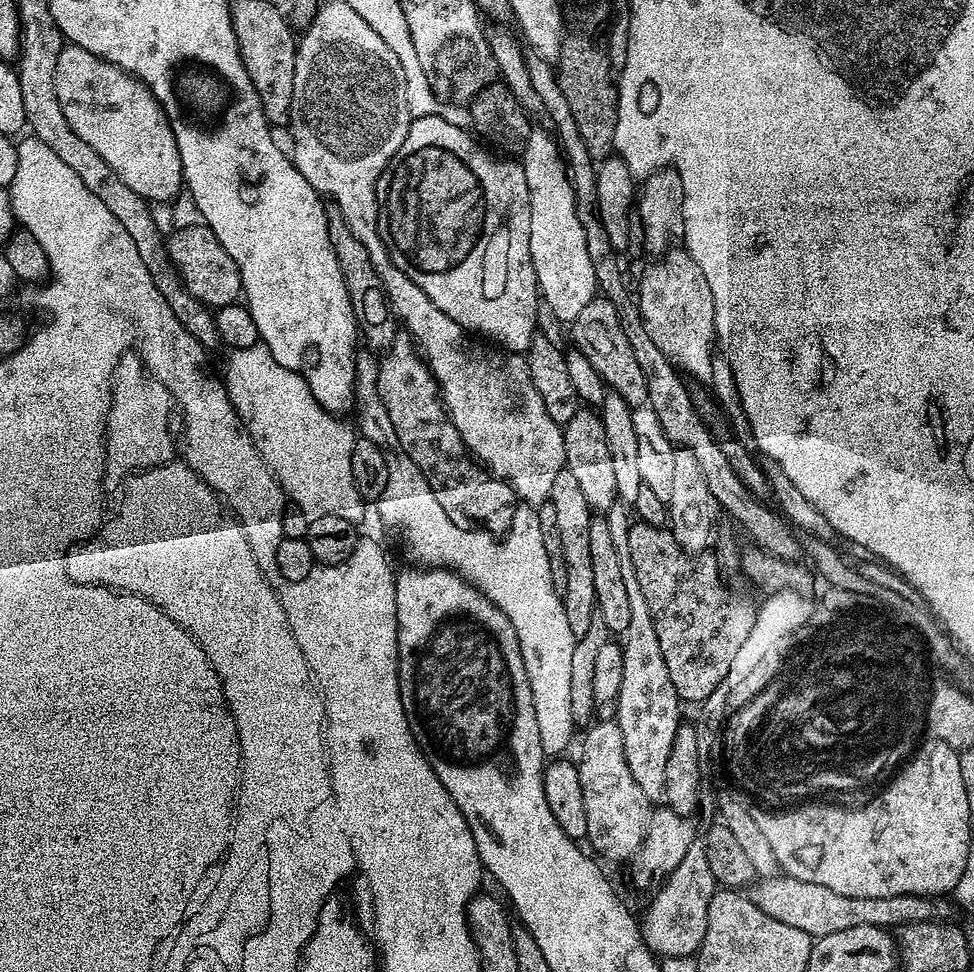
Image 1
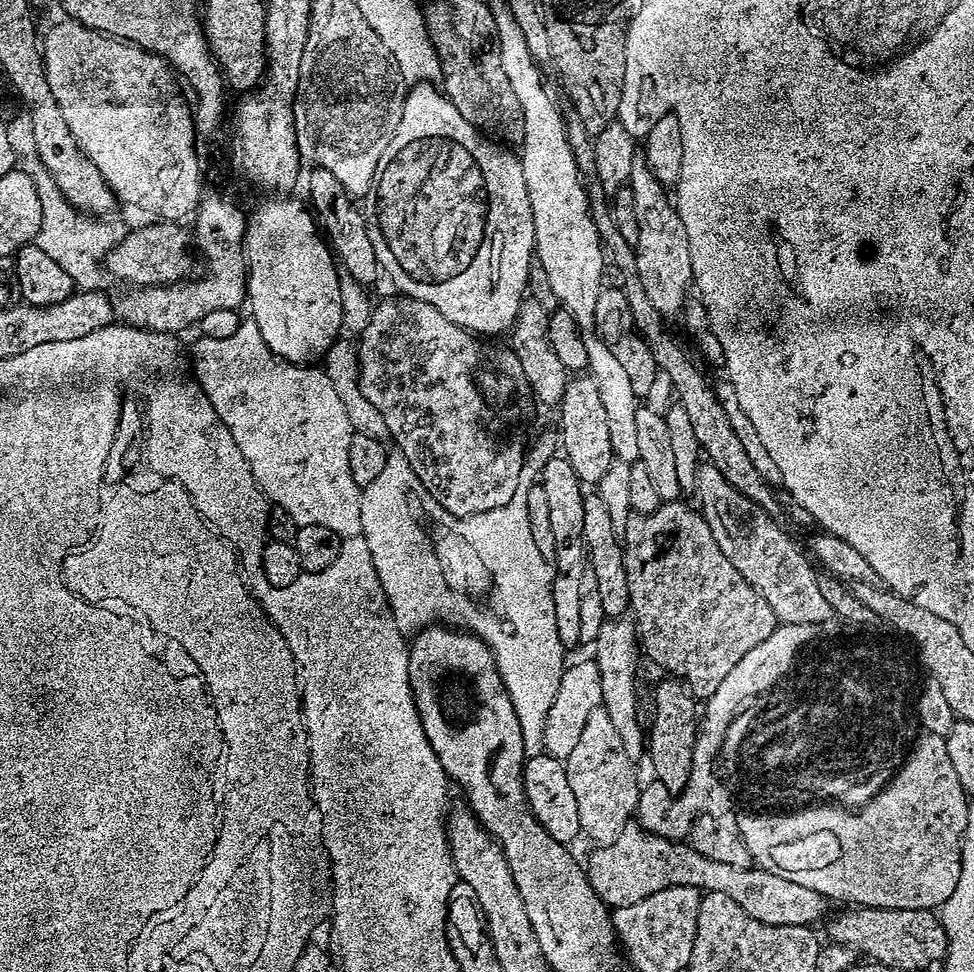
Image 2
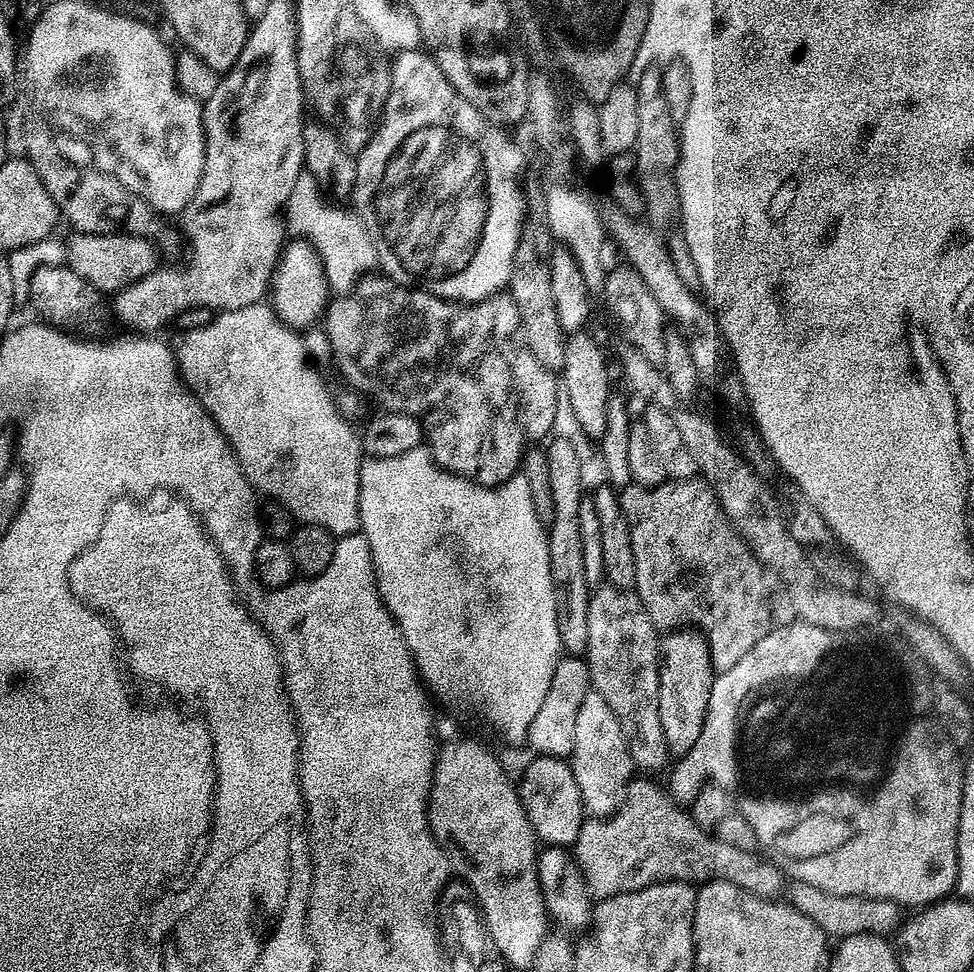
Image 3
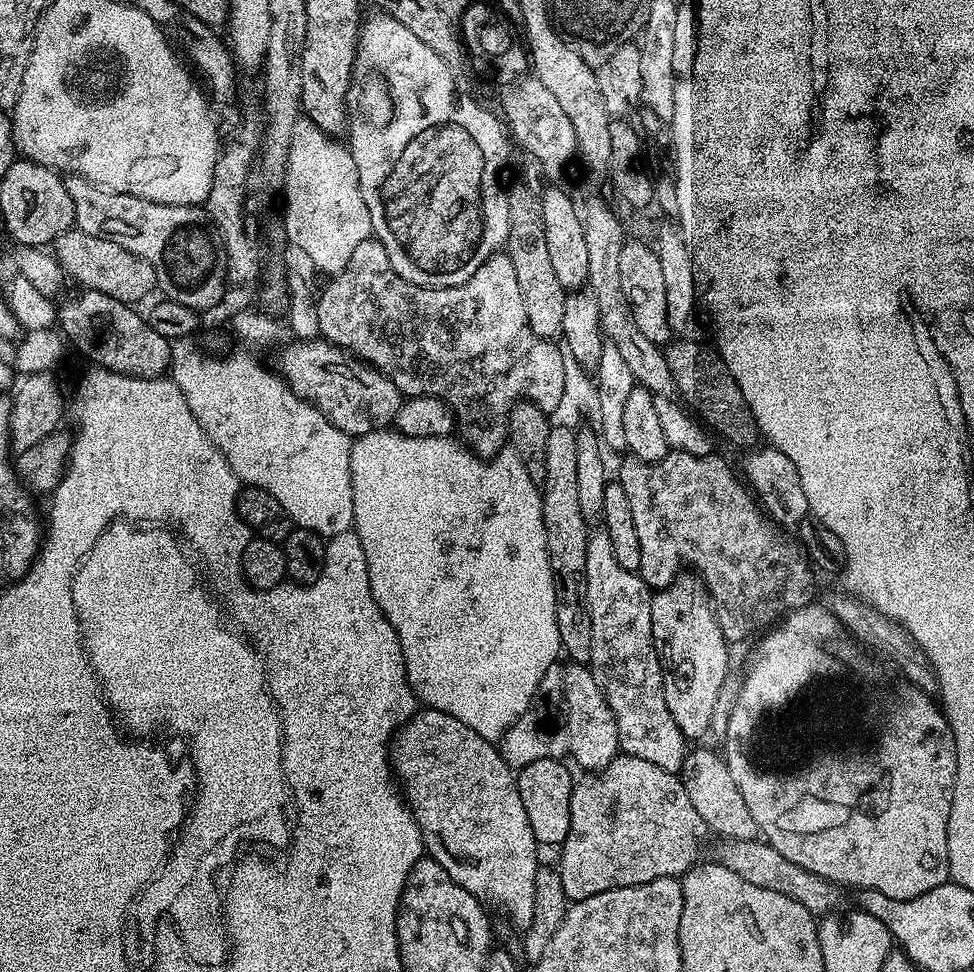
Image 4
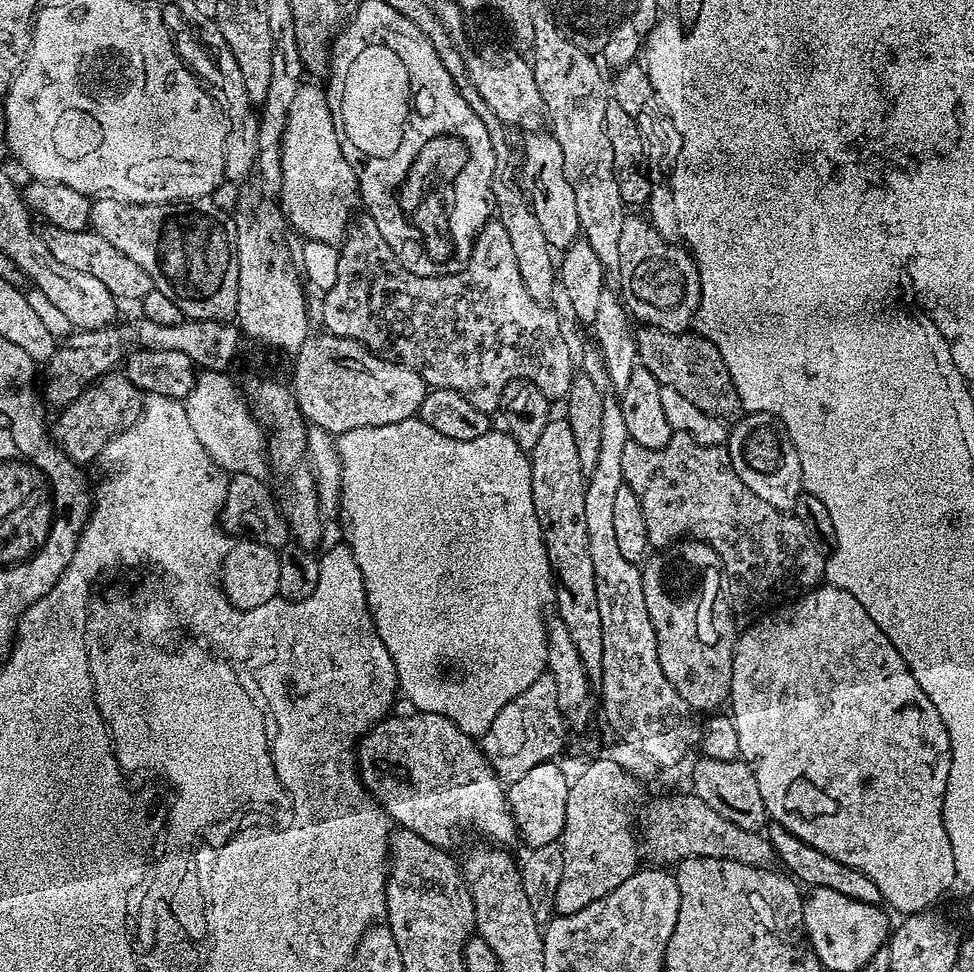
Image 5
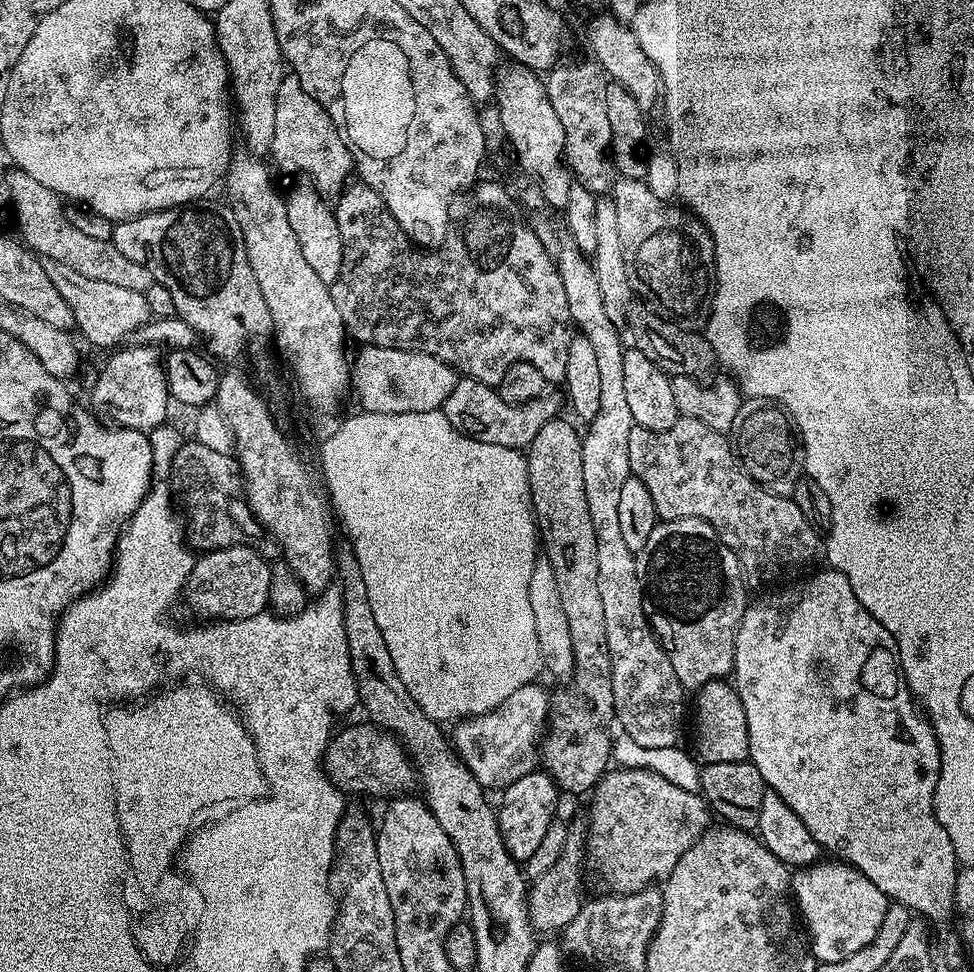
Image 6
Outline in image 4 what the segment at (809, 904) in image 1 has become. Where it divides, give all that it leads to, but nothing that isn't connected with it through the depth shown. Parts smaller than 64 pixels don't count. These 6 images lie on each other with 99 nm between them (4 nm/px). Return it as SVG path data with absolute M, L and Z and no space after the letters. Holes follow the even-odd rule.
M617 754L608 765L599 772L589 775L588 780L584 780L575 785L570 798L570 834L566 834L560 852L560 864L558 871L562 878L562 890L566 890L569 901L593 898L594 895L602 894L603 891L614 890L620 887L634 887L642 883L653 882L658 878L677 877L683 878L691 868L695 867L701 859L700 847L704 844L706 829L702 818L698 818L698 810L694 810L694 805L690 802L690 794L686 794L686 786L683 779L677 773L664 770L656 766L654 762L648 762L643 758L636 758L625 754Z

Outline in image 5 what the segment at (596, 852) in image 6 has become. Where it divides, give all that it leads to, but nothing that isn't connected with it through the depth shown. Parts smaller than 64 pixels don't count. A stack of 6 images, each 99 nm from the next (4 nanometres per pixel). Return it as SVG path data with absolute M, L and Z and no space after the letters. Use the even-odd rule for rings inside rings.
M664 796L648 808L648 817L642 828L642 848L653 856L660 866L675 866L686 858L726 858L742 862L746 866L767 868L776 860L776 851L763 831L751 832L726 822L722 814L710 810L702 798L688 796Z

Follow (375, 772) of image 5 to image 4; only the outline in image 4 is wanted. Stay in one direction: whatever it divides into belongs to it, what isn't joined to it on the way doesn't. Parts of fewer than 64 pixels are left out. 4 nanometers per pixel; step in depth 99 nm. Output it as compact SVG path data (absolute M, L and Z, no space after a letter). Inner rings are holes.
M424 708L417 711L415 716L396 733L390 745L390 763L395 779L402 785L402 795L408 809L412 812L424 836L427 855L438 861L446 870L446 874L450 874L450 878L454 878L454 882L458 882L458 886L465 888L475 900L480 901L489 909L497 908L498 911L505 912L520 927L520 930L528 929L534 918L534 882L538 867L538 861L536 861L538 845L534 838L534 830L530 830L530 818L526 818L526 806L522 806L522 794L518 794L517 773L504 761L499 747L493 741L482 738L482 734L474 734L474 730L470 730L470 726L465 726L463 722L458 722L458 718L450 718L450 714L442 714L442 710Z

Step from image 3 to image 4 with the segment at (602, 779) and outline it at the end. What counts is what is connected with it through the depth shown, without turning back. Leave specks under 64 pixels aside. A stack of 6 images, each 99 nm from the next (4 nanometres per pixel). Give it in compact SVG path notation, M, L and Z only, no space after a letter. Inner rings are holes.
M568 662L564 669L564 717L568 735L568 756L576 759L577 769L585 768L585 773L595 774L606 767L621 751L618 725L610 706L594 682L594 674L588 664Z

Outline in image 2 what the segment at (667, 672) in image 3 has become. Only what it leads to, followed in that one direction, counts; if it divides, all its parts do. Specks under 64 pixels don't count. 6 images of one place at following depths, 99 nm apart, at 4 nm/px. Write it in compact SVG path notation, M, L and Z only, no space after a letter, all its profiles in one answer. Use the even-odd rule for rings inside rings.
M664 678L656 688L656 718L646 736L646 752L652 755L652 764L661 781L672 786L682 786L690 778L694 742L698 727L698 703L692 689L680 678Z

